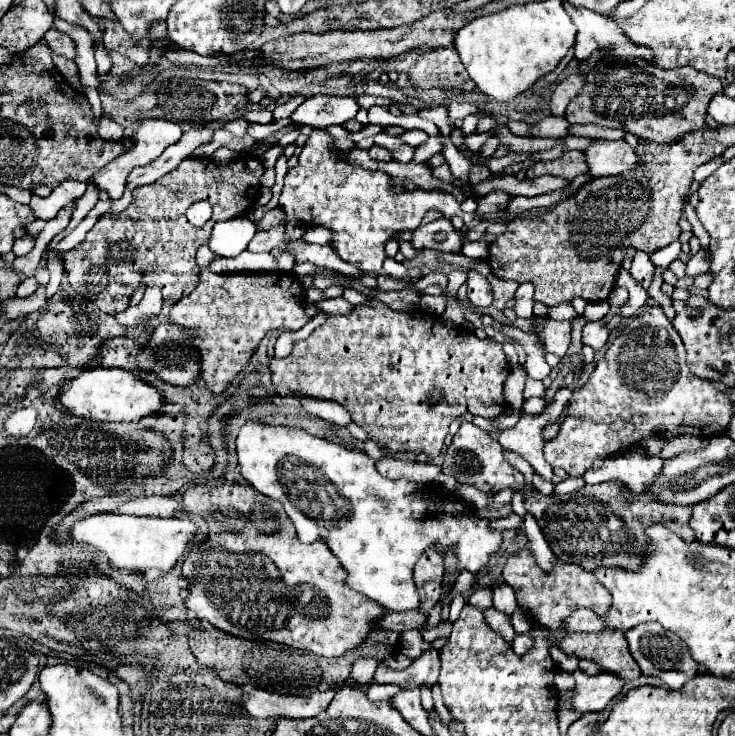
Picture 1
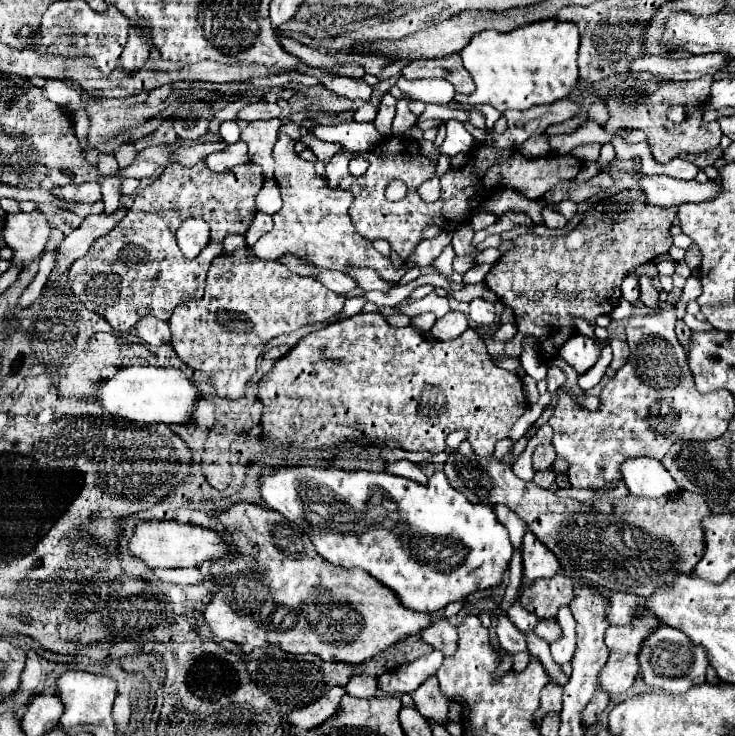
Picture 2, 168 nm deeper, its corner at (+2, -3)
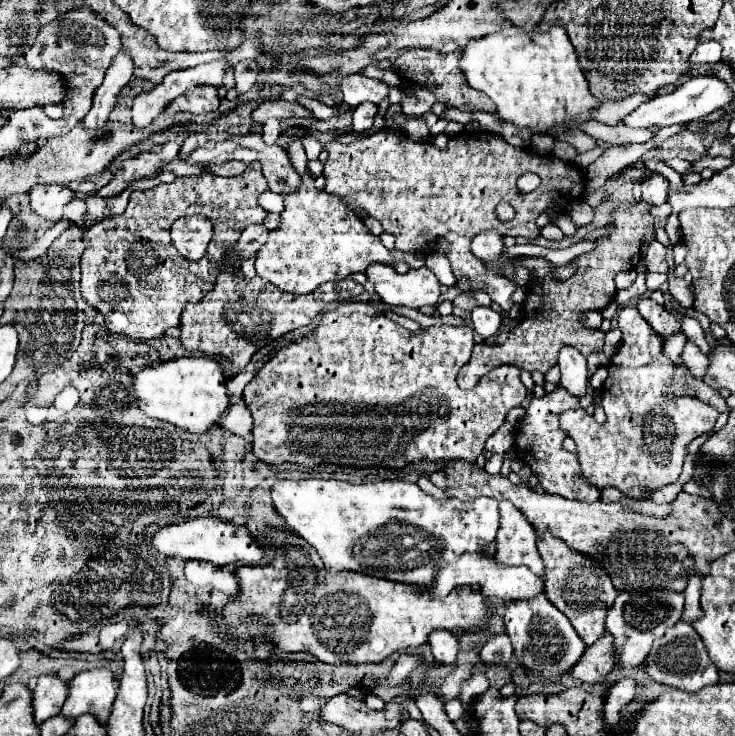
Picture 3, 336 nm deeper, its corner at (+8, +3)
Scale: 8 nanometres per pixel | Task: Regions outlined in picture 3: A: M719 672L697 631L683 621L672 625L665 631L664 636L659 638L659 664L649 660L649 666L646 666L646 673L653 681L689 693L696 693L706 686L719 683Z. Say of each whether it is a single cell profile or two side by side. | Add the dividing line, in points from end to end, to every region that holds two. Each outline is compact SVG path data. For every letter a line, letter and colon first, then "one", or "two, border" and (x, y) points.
A: one

